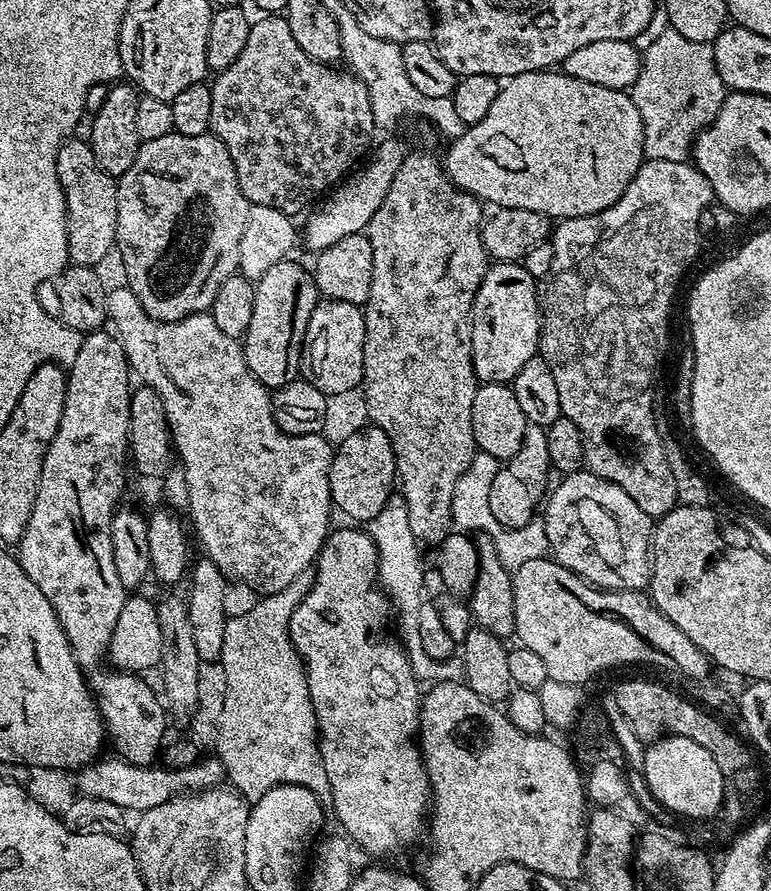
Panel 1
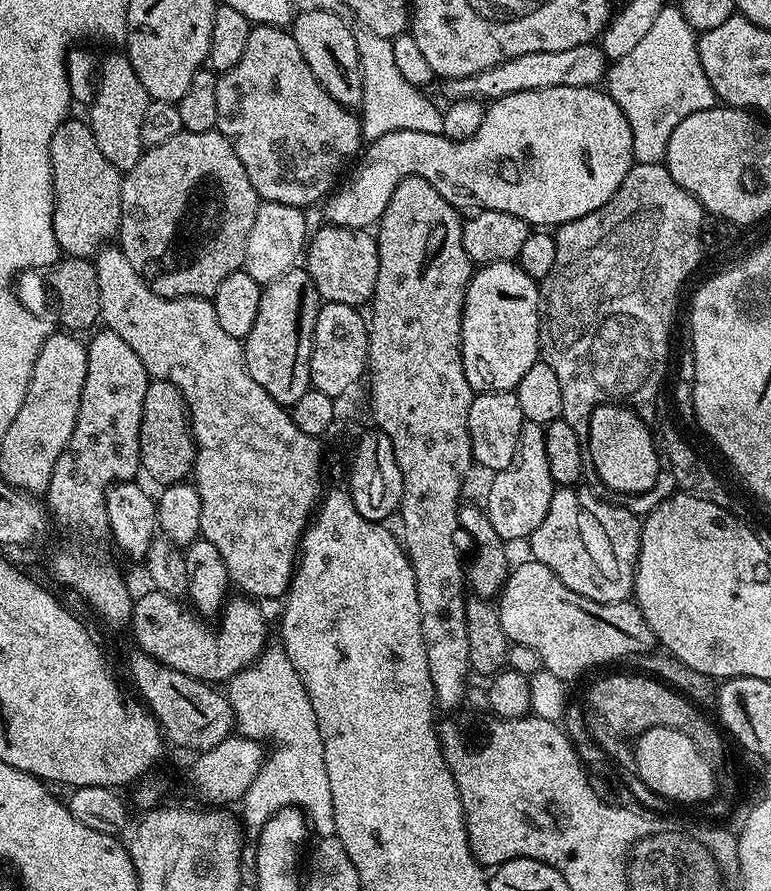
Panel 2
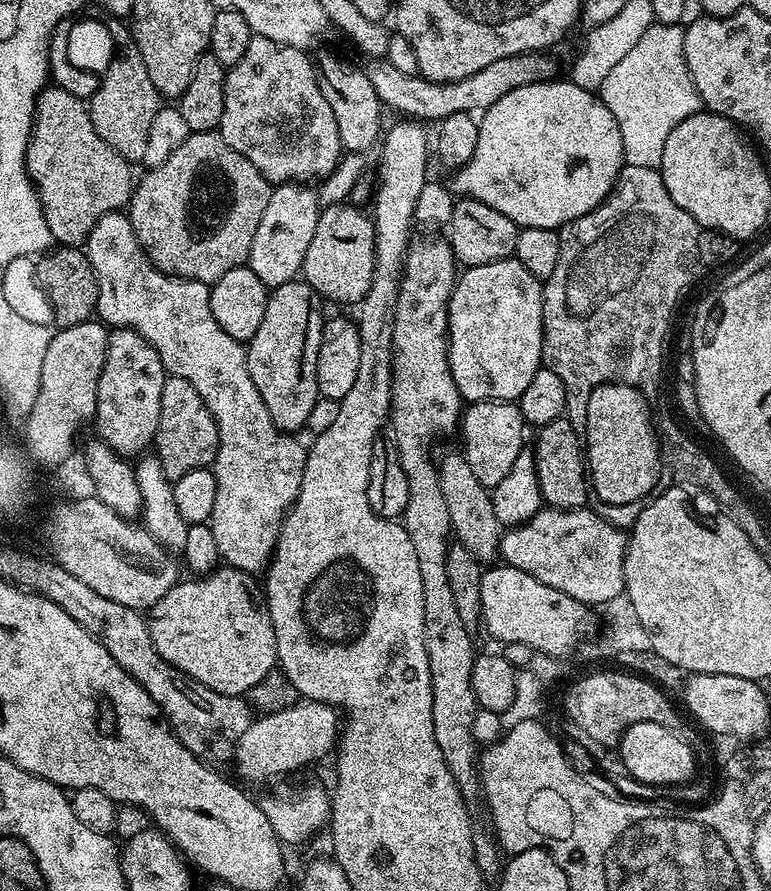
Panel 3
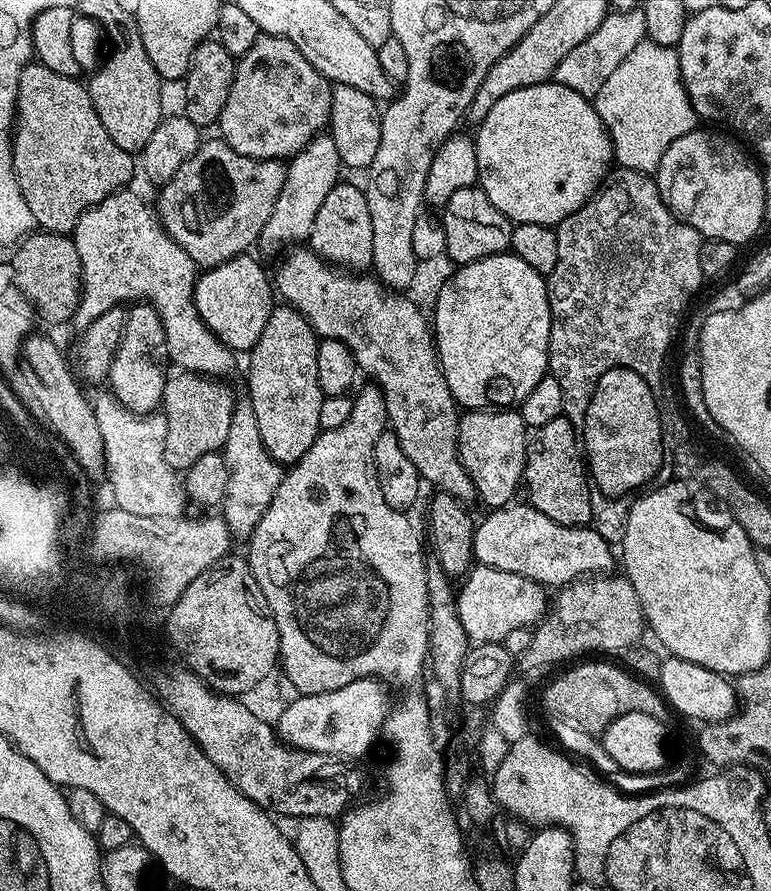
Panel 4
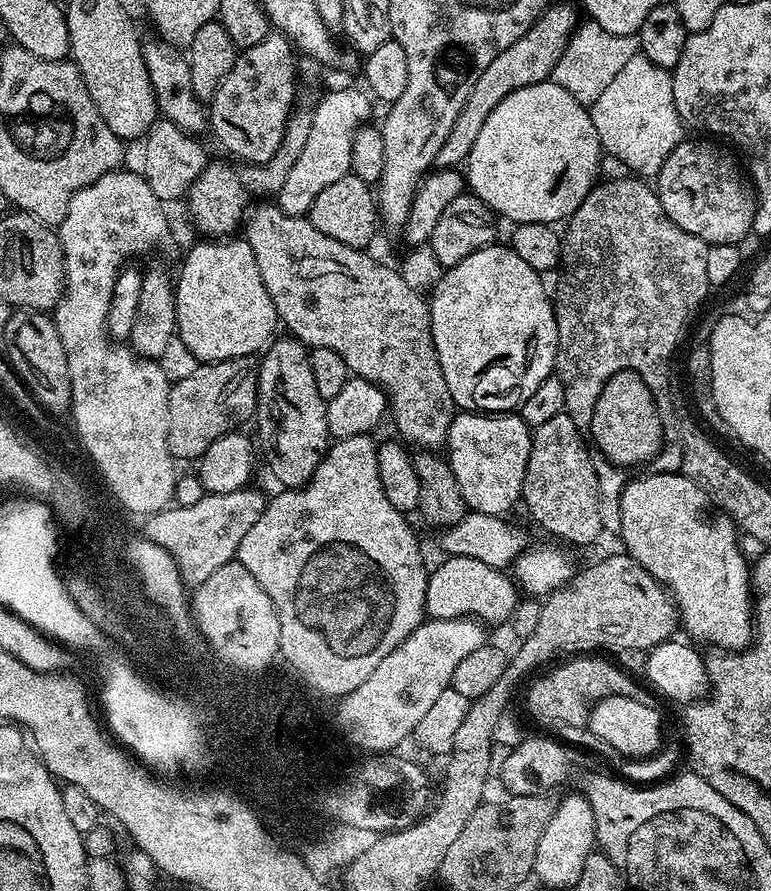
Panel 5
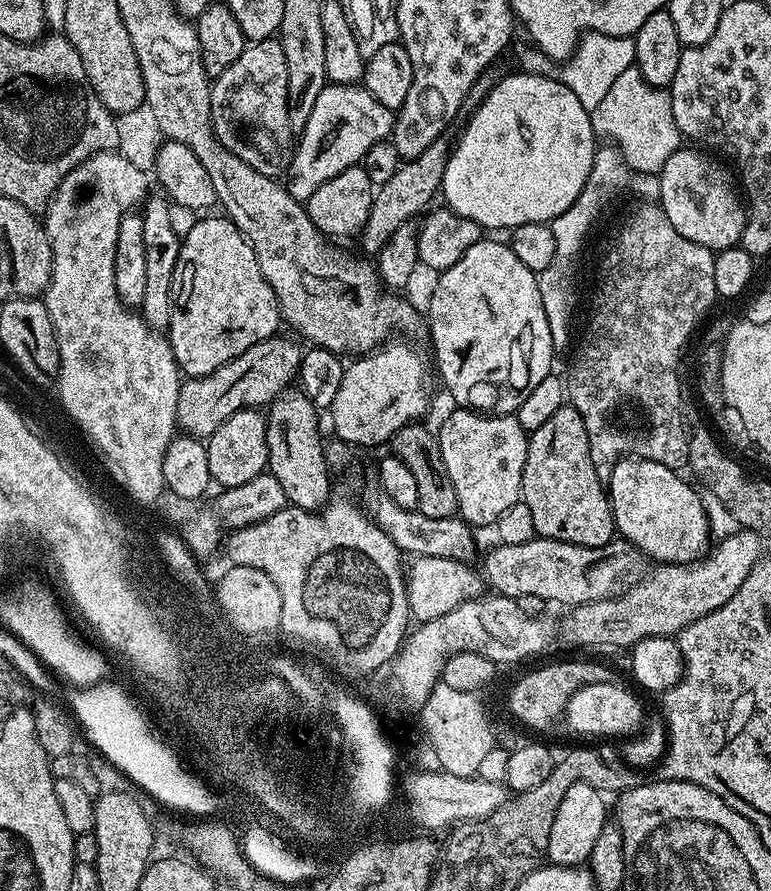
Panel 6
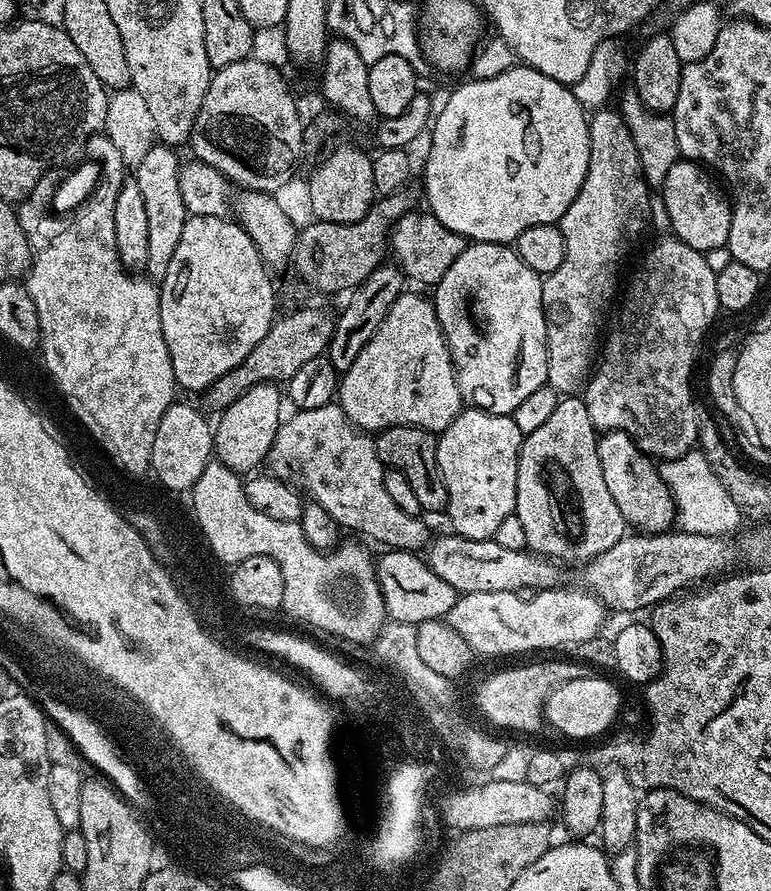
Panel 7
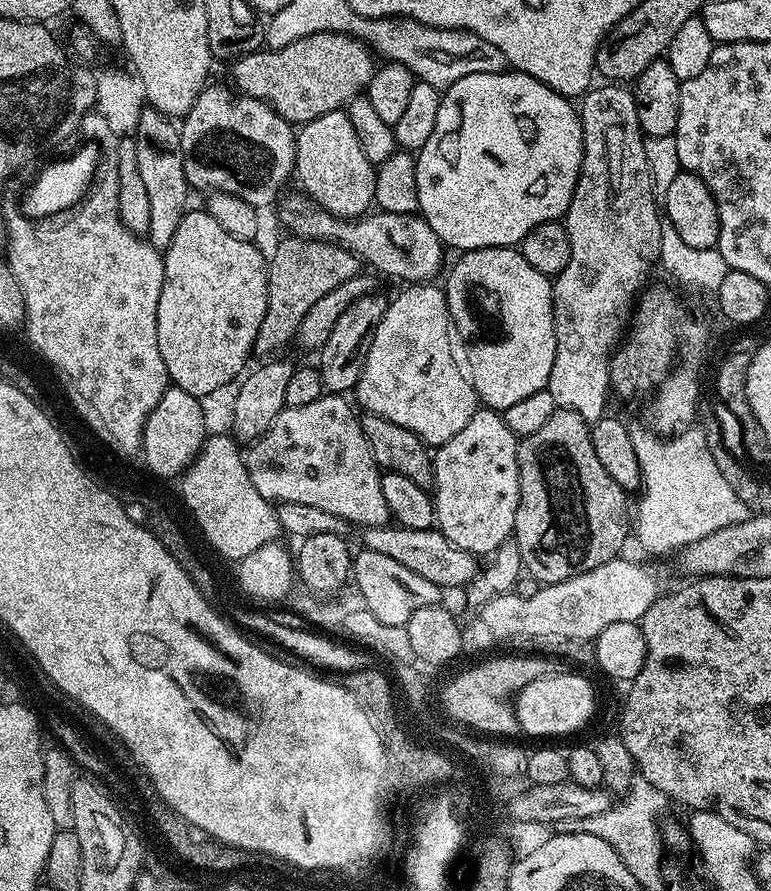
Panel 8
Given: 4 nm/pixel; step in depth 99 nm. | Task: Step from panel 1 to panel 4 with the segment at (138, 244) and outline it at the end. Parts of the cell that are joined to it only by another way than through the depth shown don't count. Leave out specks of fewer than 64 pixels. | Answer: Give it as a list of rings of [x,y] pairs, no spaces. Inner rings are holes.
[[[222,138],[215,139],[205,139],[197,152],[190,158],[186,158],[186,162],[182,162],[182,166],[178,166],[178,174],[174,174],[174,178],[170,178],[163,184],[159,189],[160,197],[154,200],[154,211],[161,226],[182,250],[186,250],[187,254],[190,254],[190,258],[201,269],[213,268],[230,258],[245,255],[251,249],[248,247],[251,244],[253,247],[259,241],[266,222],[270,222],[270,214],[274,214],[274,202],[278,202],[278,194],[282,194],[282,182],[286,182],[286,174],[288,173],[285,161],[283,160],[255,160],[249,156],[240,156],[238,150],[234,150],[225,140]]]

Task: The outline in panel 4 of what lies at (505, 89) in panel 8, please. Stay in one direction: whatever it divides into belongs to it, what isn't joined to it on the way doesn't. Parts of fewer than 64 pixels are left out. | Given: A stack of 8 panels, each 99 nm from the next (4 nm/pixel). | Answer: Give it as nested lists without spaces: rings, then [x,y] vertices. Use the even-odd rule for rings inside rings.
[[[555,82],[526,86],[522,90],[514,90],[510,94],[506,94],[498,102],[494,102],[494,110],[490,110],[490,114],[486,114],[486,118],[475,129],[474,139],[476,141],[476,153],[478,154],[478,170],[480,171],[479,187],[484,189],[486,198],[490,198],[490,202],[494,202],[494,206],[498,206],[498,210],[502,210],[502,214],[506,214],[513,225],[525,224],[526,222],[538,222],[549,226],[560,224],[562,218],[574,214],[574,210],[581,208],[594,195],[605,176],[608,175],[610,165],[614,160],[612,140],[608,136],[602,118],[598,118],[595,103],[589,97],[583,96],[582,93],[576,93],[574,90],[568,89],[567,86]]]

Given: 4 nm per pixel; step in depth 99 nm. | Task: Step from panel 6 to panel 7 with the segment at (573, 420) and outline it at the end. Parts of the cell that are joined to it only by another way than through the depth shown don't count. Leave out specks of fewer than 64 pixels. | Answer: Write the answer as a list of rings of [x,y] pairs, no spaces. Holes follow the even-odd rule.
[[[576,394],[561,398],[558,406],[554,406],[548,421],[521,439],[515,514],[522,522],[523,533],[526,534],[527,551],[535,552],[537,556],[546,556],[549,560],[563,562],[565,565],[568,563],[580,566],[593,560],[598,554],[610,550],[614,542],[626,535],[622,510],[618,510],[618,505],[614,503],[614,497],[602,478],[597,439],[598,433],[594,422],[590,422],[590,413],[586,410],[583,399]]]

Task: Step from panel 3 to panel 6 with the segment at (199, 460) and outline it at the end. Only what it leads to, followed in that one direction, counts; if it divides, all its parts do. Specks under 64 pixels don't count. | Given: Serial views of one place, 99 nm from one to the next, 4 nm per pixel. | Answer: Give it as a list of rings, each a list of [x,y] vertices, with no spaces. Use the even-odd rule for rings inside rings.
[[[274,335],[269,340],[263,340],[250,346],[250,350],[242,350],[242,354],[238,354],[238,358],[218,366],[218,370],[214,370],[210,374],[185,379],[181,383],[176,403],[175,423],[178,425],[179,431],[189,436],[207,438],[212,436],[214,430],[218,430],[218,426],[222,426],[222,422],[226,422],[226,418],[230,418],[230,414],[234,414],[239,408],[257,409],[259,406],[271,404],[285,388],[297,379],[300,371],[302,348],[291,340],[291,338],[293,339],[291,335],[288,335],[289,337],[284,335]]]

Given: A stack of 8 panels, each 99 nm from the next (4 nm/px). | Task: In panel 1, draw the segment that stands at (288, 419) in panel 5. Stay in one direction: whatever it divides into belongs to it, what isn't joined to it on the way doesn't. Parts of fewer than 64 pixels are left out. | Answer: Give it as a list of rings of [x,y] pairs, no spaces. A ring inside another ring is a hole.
[[[289,258],[282,262],[274,262],[262,278],[255,281],[254,290],[254,315],[250,318],[250,330],[246,330],[242,345],[246,366],[252,372],[252,376],[269,390],[284,388],[290,381],[301,375],[300,351],[304,349],[304,335],[306,326],[310,322],[310,314],[314,314],[318,303],[316,282],[311,271],[308,272],[300,264],[295,264],[295,259]]]

